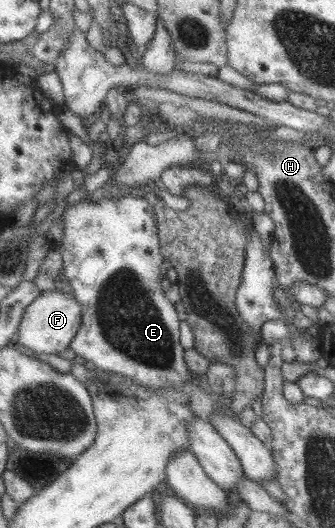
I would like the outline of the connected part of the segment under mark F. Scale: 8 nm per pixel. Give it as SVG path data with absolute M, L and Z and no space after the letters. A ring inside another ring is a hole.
M58 289L45 291L27 307L21 317L17 341L37 354L59 355L72 347L73 339L81 329L83 315L81 302L74 294L69 295Z

